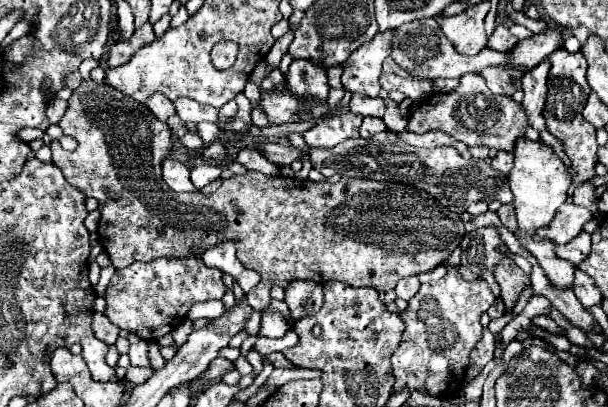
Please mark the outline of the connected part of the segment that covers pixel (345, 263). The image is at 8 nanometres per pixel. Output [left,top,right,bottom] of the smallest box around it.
[52,81,466,311]

